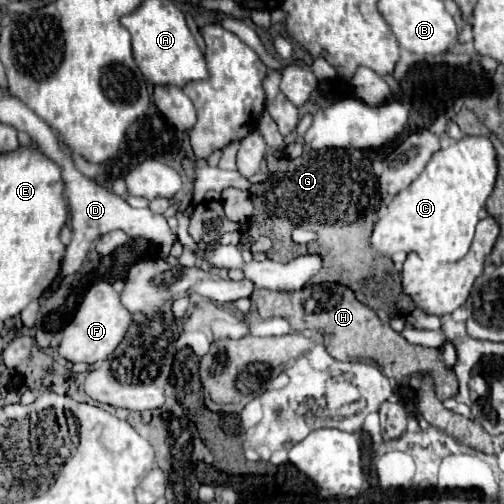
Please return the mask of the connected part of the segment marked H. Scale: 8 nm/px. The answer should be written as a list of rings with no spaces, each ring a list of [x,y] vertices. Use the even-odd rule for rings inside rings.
[[[325,282],[289,294],[257,288],[251,300],[257,304],[261,318],[283,316],[297,332],[313,330],[313,328],[321,330],[325,334],[327,352],[337,360],[371,360],[381,368],[381,372],[387,378],[395,378],[395,380],[405,378],[401,374],[415,374],[415,372],[431,374],[439,400],[453,398],[457,394],[457,378],[453,370],[445,368],[445,364],[441,362],[439,350],[409,344],[401,334],[391,330],[391,326],[383,324],[369,306],[359,302],[349,288],[341,284]]]

